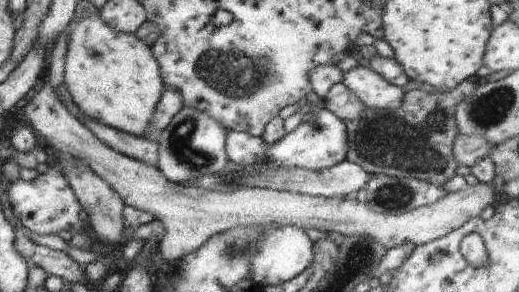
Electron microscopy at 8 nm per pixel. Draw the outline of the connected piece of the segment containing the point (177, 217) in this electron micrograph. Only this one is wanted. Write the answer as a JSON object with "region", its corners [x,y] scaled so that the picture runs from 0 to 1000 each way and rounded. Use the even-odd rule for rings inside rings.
{"region":[[[89,281],[85,295],[42,370],[50,432],[60,432],[87,500],[100,500],[116,538],[143,538],[162,551],[235,685],[274,726],[297,733],[316,774],[316,808],[306,825],[308,884],[331,908],[362,870],[374,870],[414,801],[459,774],[574,774],[607,781],[622,795],[651,795],[669,808],[699,808],[730,836],[740,856],[794,829],[815,839],[859,808],[886,781],[900,753],[925,743],[933,712],[952,699],[956,644],[940,623],[898,630],[894,644],[863,661],[832,699],[813,705],[769,736],[732,733],[671,671],[628,678],[601,664],[574,664],[551,651],[524,651],[509,640],[453,640],[449,651],[407,654],[376,637],[339,644],[303,575],[258,548],[241,527],[204,500],[177,449],[146,411],[119,346],[108,329],[106,301]]]}

